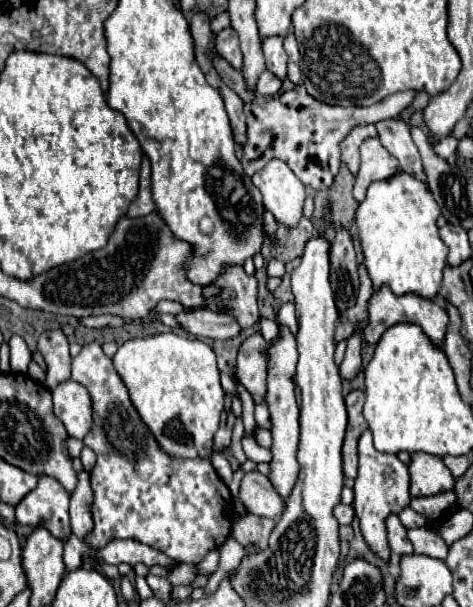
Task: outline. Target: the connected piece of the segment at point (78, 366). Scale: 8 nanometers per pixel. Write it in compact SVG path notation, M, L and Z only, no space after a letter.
M97 341L83 345L81 353L73 359L71 379L89 389L93 401L93 427L85 435L83 443L97 455L97 463L91 469L93 529L83 537L83 543L91 549L103 549L115 537L133 537L135 541L165 553L177 563L201 563L211 549L219 549L231 533L235 511L233 497L223 479L217 475L211 457L179 459L161 449L151 429L141 421L125 383Z

